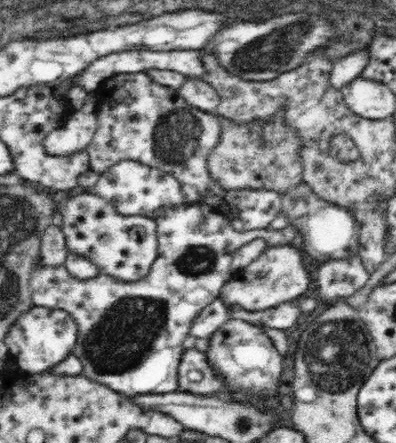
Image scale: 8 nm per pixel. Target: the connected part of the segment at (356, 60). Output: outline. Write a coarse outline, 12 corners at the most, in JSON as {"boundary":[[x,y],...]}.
{"boundary":[[355,50],[337,59],[328,83],[342,90],[361,76],[369,50]]}

